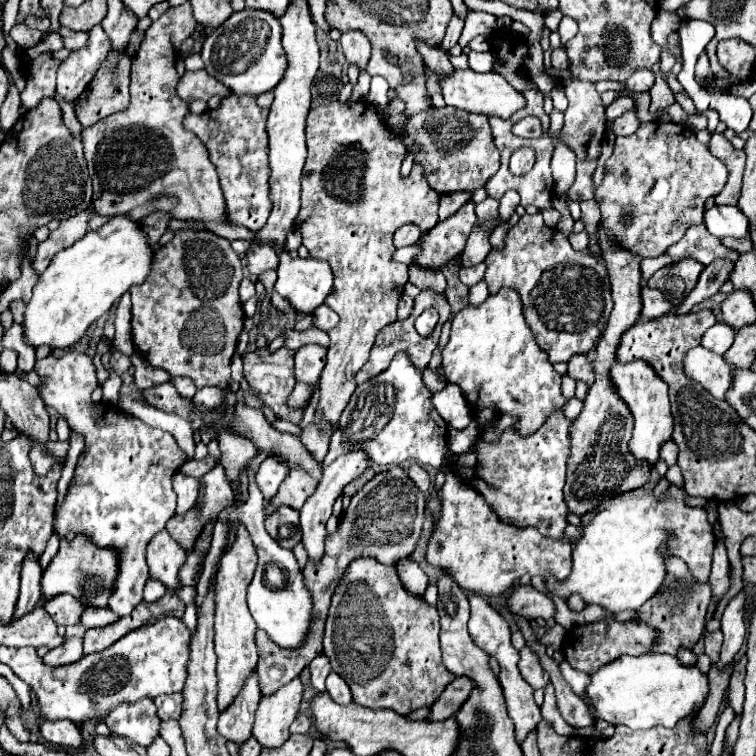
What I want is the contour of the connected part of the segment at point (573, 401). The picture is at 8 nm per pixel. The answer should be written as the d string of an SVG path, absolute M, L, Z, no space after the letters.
M574 396L574 398L568 398L568 400L566 400L566 404L564 404L562 410L564 410L564 414L566 414L568 418L574 420L574 418L578 418L578 414L582 412L582 408L584 408L584 402Z

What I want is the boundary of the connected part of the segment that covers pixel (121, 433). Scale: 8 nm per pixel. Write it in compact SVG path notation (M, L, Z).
M66 352L56 358L50 354L36 360L34 370L42 378L38 394L44 406L56 408L66 416L70 428L86 438L86 450L78 458L74 478L54 526L60 538L72 538L84 530L96 544L120 550L120 576L116 578L108 606L118 616L128 616L142 602L142 590L150 578L144 548L150 536L164 530L166 522L176 514L172 476L188 456L170 432L150 430L142 420L106 408L106 402L90 402L90 376L96 376L90 356Z

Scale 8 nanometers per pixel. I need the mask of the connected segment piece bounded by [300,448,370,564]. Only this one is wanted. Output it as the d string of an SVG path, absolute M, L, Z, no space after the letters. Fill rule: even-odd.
M356 448L356 450L350 450L346 454L342 454L340 458L336 458L328 468L324 468L324 476L316 488L316 492L310 496L310 500L302 506L300 510L300 528L302 528L302 544L308 552L308 560L318 564L320 558L324 556L324 540L326 540L326 520L332 516L332 504L334 500L340 496L342 488L352 482L356 476L360 476L370 464L370 458L366 454L366 450L362 448Z

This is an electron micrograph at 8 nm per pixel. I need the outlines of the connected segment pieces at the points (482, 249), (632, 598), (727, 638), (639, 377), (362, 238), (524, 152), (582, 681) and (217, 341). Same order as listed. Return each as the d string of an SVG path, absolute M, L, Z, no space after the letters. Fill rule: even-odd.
M492 220L492 228L488 228L488 232L484 232L482 228L474 228L474 230L472 230L472 234L470 234L468 240L466 240L464 252L460 254L460 262L462 262L464 268L485 261L488 252L492 250L492 246L490 246L490 242L488 242L488 236L490 236L490 232L494 230L494 226L498 226L498 224L500 224L498 220Z
M670 484L664 492L664 498L658 500L654 492L647 492L643 488L627 493L616 494L608 500L604 500L604 507L592 518L590 524L584 526L584 536L578 540L574 552L572 552L572 574L564 582L556 582L554 576L546 576L548 588L558 594L560 598L568 598L570 594L578 592L586 604L600 604L610 612L620 610L638 610L642 604L646 604L656 592L660 592L664 580L666 580L666 560L676 556L682 558L688 564L688 570L692 572L694 580L698 584L706 584L710 576L710 564L712 564L712 552L716 546L716 536L712 530L712 524L708 520L708 514L704 508L688 506L686 504L688 492L682 486ZM666 544L666 552L660 552L660 546Z
M740 590L726 606L724 614L722 614L722 632L724 632L724 644L722 644L722 652L720 652L720 660L718 660L718 668L730 664L734 660L734 656L738 654L744 636L746 636L746 626L744 626L744 600L746 600L746 592Z
M632 360L626 364L612 366L612 382L616 384L616 390L620 396L624 396L624 402L632 408L634 414L634 434L630 440L630 452L636 454L638 460L648 460L654 464L660 456L660 446L672 438L672 410L668 400L668 384L656 376L652 366L646 360Z
M348 98L346 102L332 102L330 106L312 108L306 120L306 144L308 158L302 176L302 208L294 224L300 230L302 244L308 248L310 256L330 264L334 274L334 292L328 296L326 304L340 316L338 326L328 332L330 348L320 376L318 410L300 436L302 444L321 465L328 452L332 426L338 423L342 410L356 388L354 374L368 360L380 328L396 320L398 298L408 282L408 266L392 260L396 252L392 242L394 232L404 224L418 224L422 230L434 228L438 224L438 192L432 192L428 186L422 164L414 164L410 176L400 174L402 160L406 158L406 146L390 132L376 106L366 100Z
M522 148L522 150L516 150L512 156L510 156L510 172L512 174L526 174L534 164L534 152L532 148Z
M560 662L560 672L562 672L564 680L572 686L574 694L578 694L588 704L588 696L584 696L584 692L586 692L586 686L590 684L590 676L580 670L574 670L568 662Z
M192 230L176 232L176 236L156 252L156 262L152 264L152 276L148 276L148 280L142 284L142 288L130 288L130 296L132 296L132 338L134 338L134 344L140 350L140 354L154 368L162 368L170 376L188 376L188 378L192 378L196 388L228 386L228 382L230 382L230 362L232 362L232 356L236 352L236 342L238 342L238 336L244 328L244 318L246 318L244 312L242 312L242 302L238 298L238 286L240 286L242 278L244 276L242 276L240 258L230 248L230 242L226 238L220 238L212 232L192 232Z

